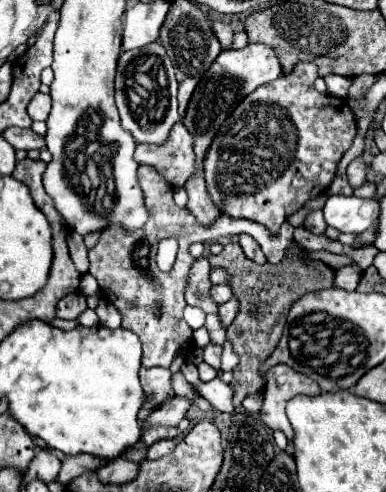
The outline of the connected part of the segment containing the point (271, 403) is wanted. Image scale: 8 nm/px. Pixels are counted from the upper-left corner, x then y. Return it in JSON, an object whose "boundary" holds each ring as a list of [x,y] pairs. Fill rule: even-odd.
{"boundary":[[[286,363],[274,365],[266,375],[266,387],[264,387],[264,405],[260,409],[260,419],[270,429],[280,429],[286,433],[288,439],[292,439],[292,427],[286,417],[286,401],[294,395],[318,395],[320,387],[308,379],[306,375],[296,373]]]}

